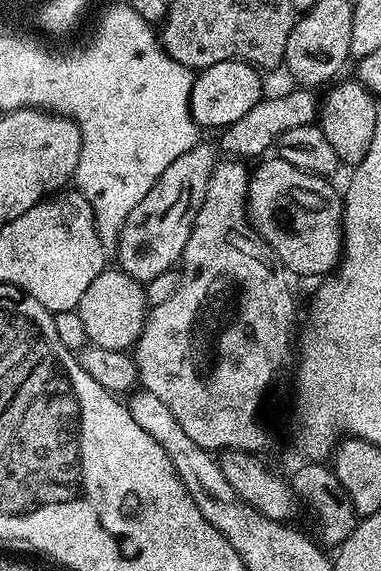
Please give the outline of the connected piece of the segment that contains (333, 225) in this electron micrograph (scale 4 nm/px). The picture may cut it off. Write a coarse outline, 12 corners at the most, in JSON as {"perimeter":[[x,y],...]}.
{"perimeter":[[280,158],[249,177],[249,222],[294,277],[343,256],[342,193]]}

